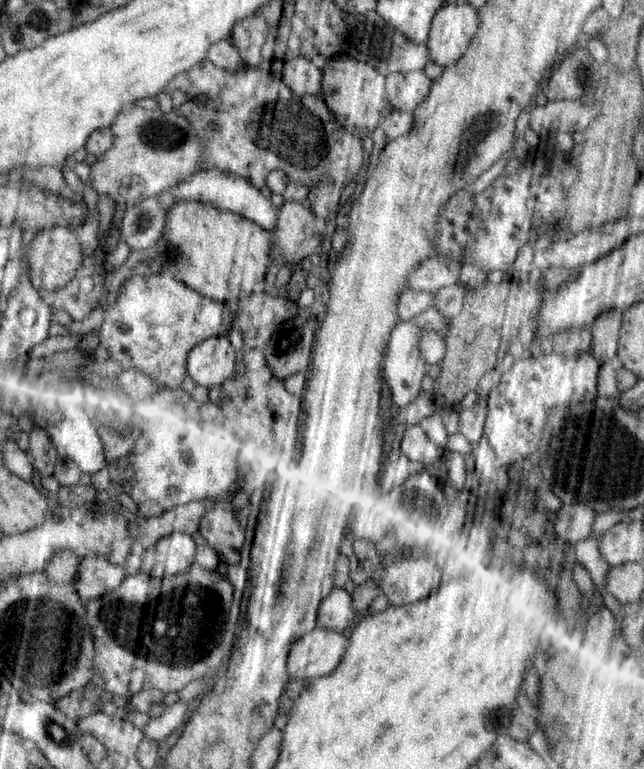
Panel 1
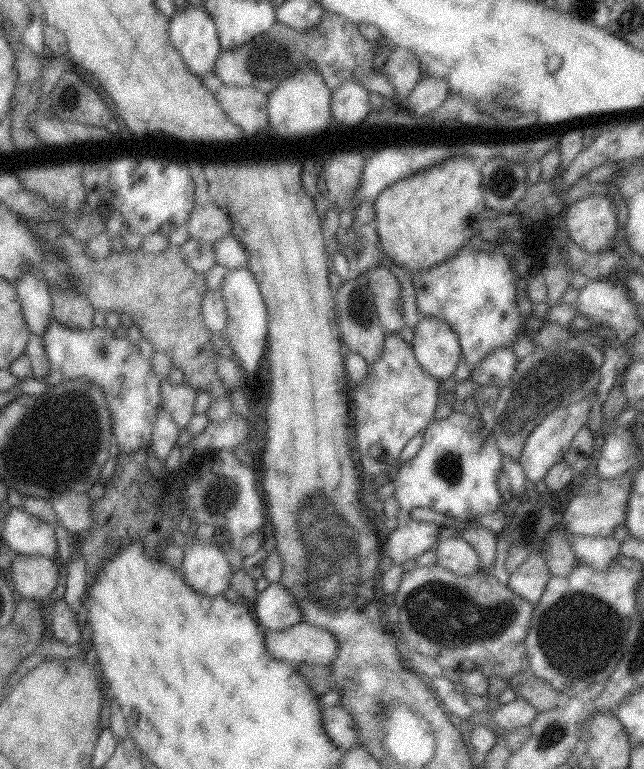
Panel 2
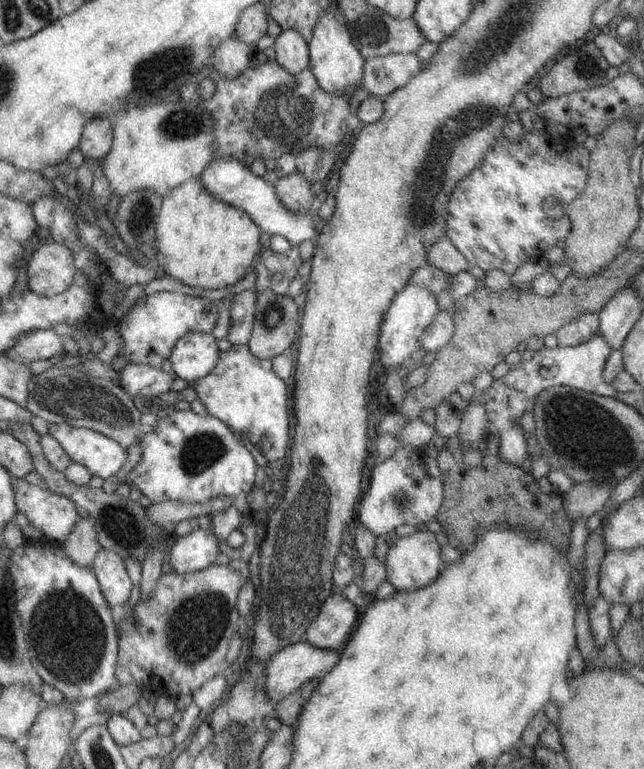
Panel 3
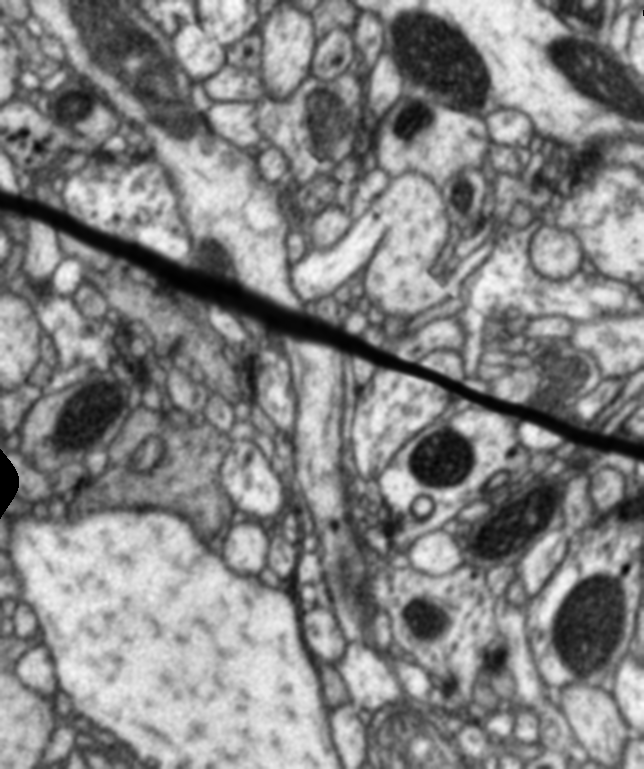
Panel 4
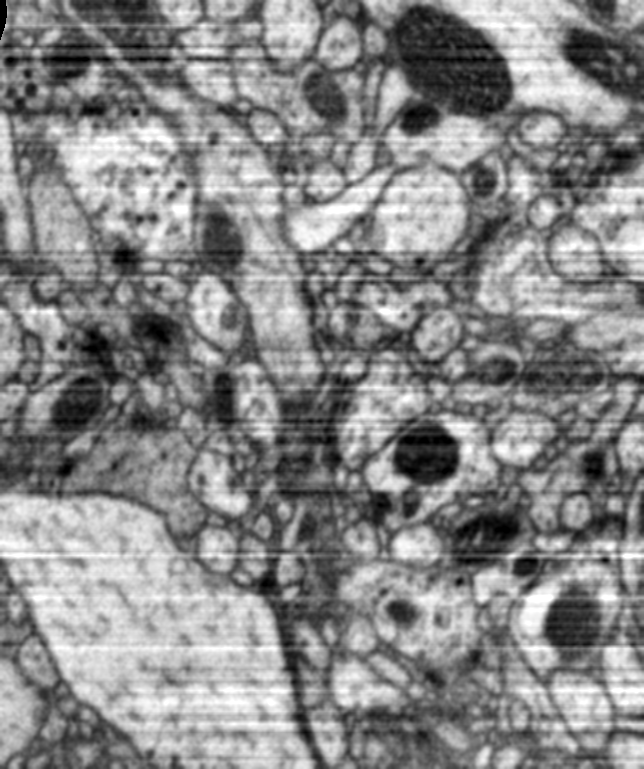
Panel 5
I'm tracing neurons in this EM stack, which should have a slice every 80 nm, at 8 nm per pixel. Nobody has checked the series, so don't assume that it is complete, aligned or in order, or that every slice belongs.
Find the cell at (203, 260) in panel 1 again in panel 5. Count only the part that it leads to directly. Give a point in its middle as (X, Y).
(424, 210)

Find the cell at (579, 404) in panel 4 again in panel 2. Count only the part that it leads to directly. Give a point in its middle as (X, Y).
(639, 378)

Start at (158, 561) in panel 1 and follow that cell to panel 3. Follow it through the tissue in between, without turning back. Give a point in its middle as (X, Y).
(197, 551)

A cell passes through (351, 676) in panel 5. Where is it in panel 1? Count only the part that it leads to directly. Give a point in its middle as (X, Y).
(318, 653)

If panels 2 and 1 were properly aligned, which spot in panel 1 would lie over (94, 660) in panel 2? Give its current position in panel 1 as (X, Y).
(555, 654)

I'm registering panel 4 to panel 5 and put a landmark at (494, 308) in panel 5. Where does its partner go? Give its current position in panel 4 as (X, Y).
(497, 337)

